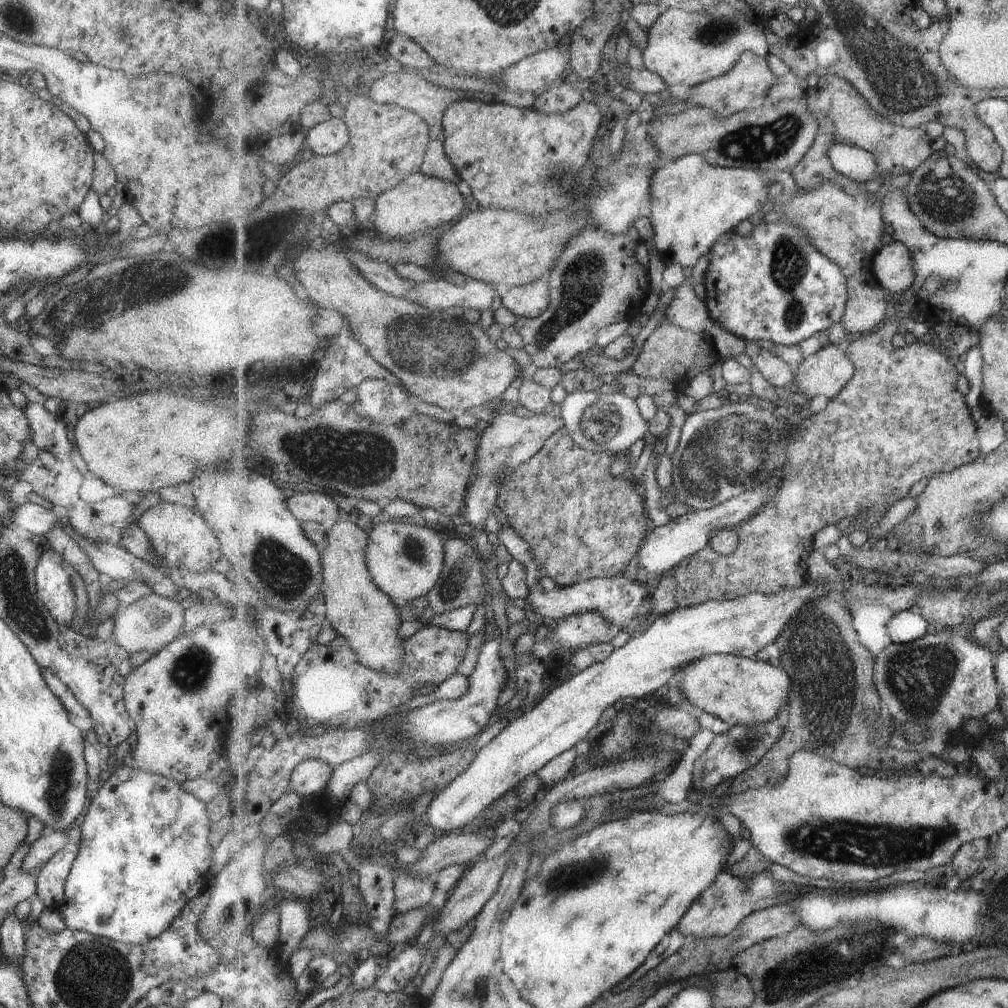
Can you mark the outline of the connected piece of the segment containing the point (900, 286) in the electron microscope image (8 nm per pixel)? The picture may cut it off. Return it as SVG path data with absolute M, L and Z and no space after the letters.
M901 241L885 245L874 258L872 274L879 284L892 293L906 293L916 280L914 258Z

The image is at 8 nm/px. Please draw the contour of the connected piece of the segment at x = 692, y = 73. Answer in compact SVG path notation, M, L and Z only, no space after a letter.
M707 1L704 11L693 13L675 7L665 8L663 14L648 31L648 45L643 51L644 66L651 73L658 74L668 86L681 84L685 87L696 87L704 82L726 75L740 60L740 56L751 51L766 57L770 53L771 46L767 38L766 21L758 21L755 15L748 9L738 11L727 3L712 4Z

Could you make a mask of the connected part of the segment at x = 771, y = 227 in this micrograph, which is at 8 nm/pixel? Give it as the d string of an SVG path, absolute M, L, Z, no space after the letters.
M781 217L774 223L756 225L747 236L724 235L709 254L710 263L702 283L707 291L705 302L712 319L747 342L771 341L790 347L827 331L835 322L842 322L850 298L848 278L841 267L817 249L789 219Z

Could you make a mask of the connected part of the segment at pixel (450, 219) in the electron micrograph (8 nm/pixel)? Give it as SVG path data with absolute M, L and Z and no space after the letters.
M422 172L409 175L397 188L388 190L376 198L376 220L373 227L393 239L427 232L431 228L449 226L461 220L465 210L465 198L451 181L444 181Z

